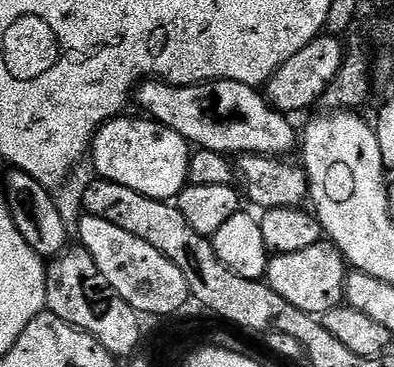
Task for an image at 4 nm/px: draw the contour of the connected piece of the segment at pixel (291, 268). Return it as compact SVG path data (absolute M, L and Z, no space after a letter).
M323 242L307 246L304 250L296 250L296 254L271 255L264 280L280 294L280 298L296 306L296 310L321 317L343 303L347 271L346 257L341 250L335 244Z

